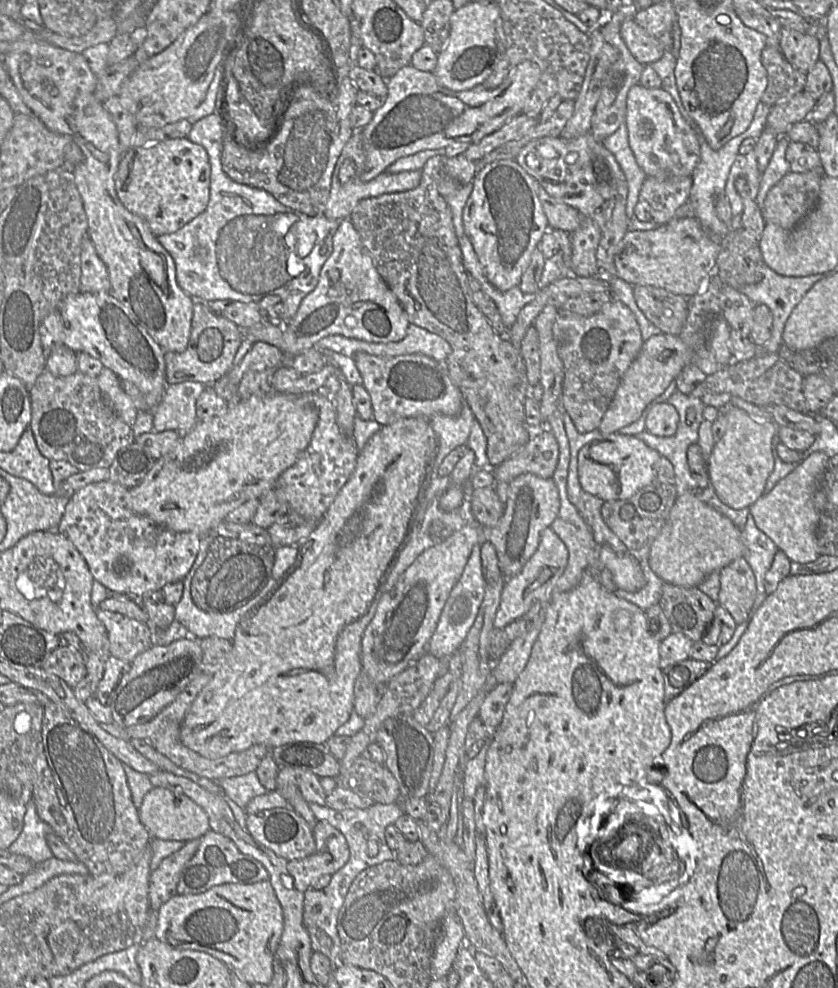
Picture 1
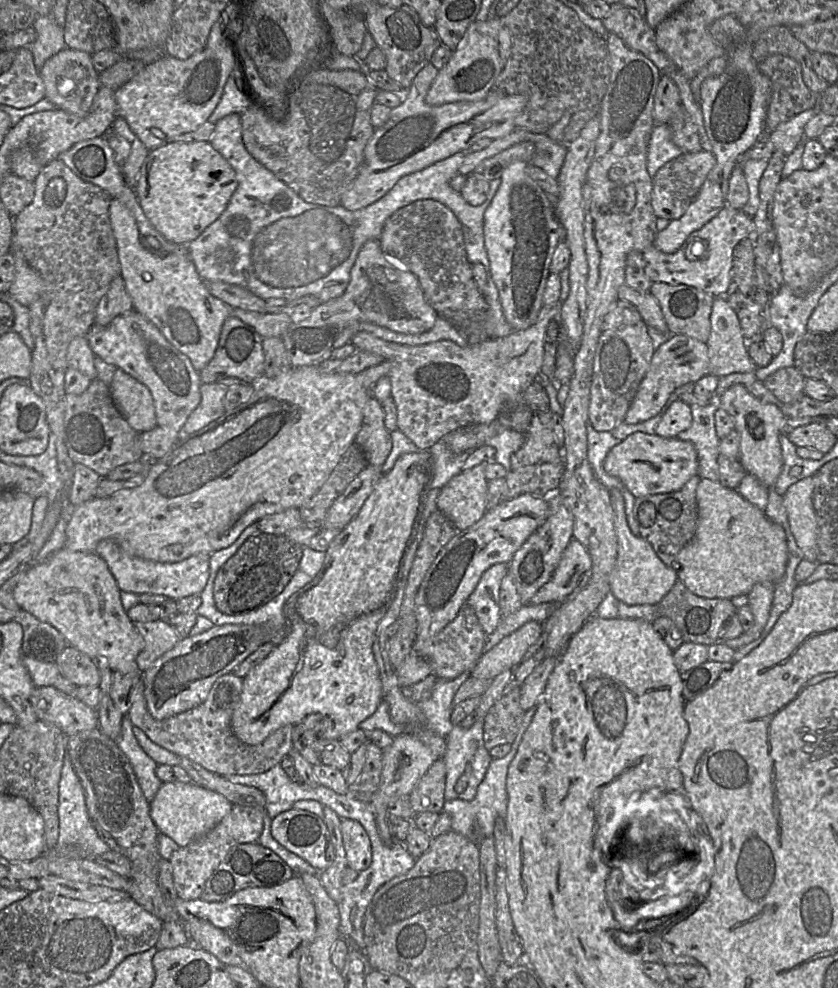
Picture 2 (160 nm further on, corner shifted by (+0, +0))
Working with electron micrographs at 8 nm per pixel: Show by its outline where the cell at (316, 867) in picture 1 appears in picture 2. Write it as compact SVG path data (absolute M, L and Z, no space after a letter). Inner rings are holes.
M342 818L341 832L348 868L358 872L367 869L372 863L372 848L365 828L356 820Z

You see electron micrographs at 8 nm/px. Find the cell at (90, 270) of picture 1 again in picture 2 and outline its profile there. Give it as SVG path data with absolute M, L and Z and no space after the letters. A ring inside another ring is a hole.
M116 277L111 282L106 294L99 301L95 324L106 326L116 317L131 310L133 310L133 303L125 288L124 281L121 277Z

